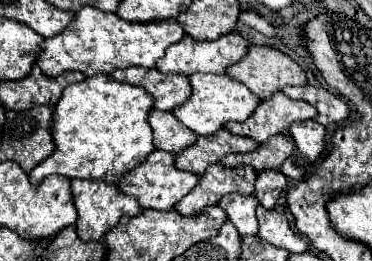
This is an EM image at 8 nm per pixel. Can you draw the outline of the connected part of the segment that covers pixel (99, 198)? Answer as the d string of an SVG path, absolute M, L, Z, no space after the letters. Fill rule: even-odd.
M72 181L72 197L74 205L78 209L78 221L76 221L76 233L82 241L100 241L110 229L114 229L122 215L138 215L142 213L142 207L138 201L130 195L118 193L118 185L110 185L106 181Z

